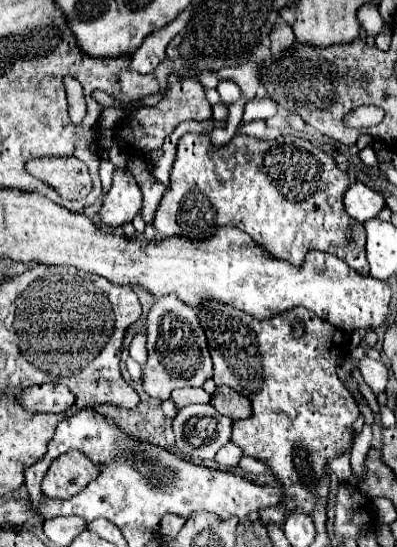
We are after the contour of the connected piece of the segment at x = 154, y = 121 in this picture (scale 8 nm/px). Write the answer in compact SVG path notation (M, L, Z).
M176 73L170 75L168 79L170 87L166 97L154 105L154 107L140 107L134 111L132 117L140 117L140 151L142 155L148 155L148 151L160 149L162 141L186 119L196 119L196 121L208 121L212 117L210 103L204 97L204 87L198 83L198 79L178 79Z

